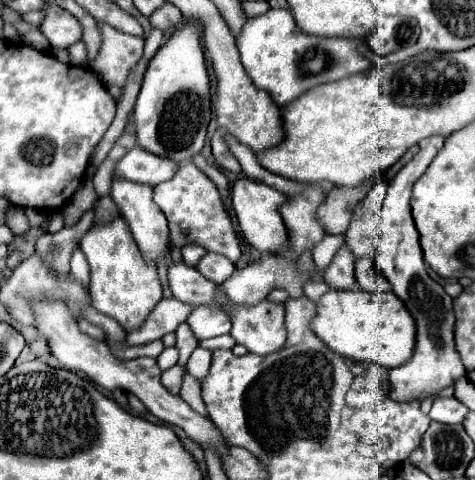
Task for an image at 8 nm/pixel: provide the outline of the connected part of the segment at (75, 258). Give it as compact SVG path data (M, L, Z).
M80 246L74 248L72 258L70 258L70 274L74 274L74 280L82 282L84 286L88 284L88 262L84 252L80 250Z

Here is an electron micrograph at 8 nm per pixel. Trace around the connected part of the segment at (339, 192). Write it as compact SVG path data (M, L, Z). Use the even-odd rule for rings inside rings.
M370 184L358 188L336 188L326 196L326 202L320 206L318 216L328 234L346 234L354 208L370 192Z

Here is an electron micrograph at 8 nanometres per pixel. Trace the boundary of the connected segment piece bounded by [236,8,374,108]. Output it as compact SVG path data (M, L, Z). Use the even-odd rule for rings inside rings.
M268 10L262 16L248 18L242 34L236 40L242 56L244 70L252 78L254 86L268 92L278 108L286 108L290 102L306 94L308 90L348 78L370 70L374 64L360 50L356 38L330 38L312 36L298 28L290 10Z

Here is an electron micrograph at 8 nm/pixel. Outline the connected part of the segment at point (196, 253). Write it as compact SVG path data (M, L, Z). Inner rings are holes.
M184 246L182 248L182 256L184 256L186 264L198 266L198 262L200 262L200 258L204 258L204 254L206 254L206 250L200 246Z

